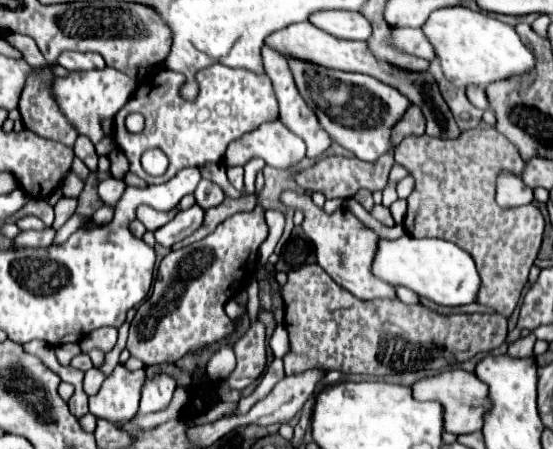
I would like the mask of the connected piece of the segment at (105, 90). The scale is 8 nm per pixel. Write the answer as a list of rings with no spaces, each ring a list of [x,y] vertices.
[[[106,67],[102,71],[72,71],[66,77],[54,75],[50,85],[52,97],[68,123],[78,131],[78,135],[90,137],[90,141],[96,145],[102,141],[102,137],[106,137],[106,133],[102,133],[102,121],[112,119],[132,97],[136,89],[136,77],[126,77],[126,73]]]

